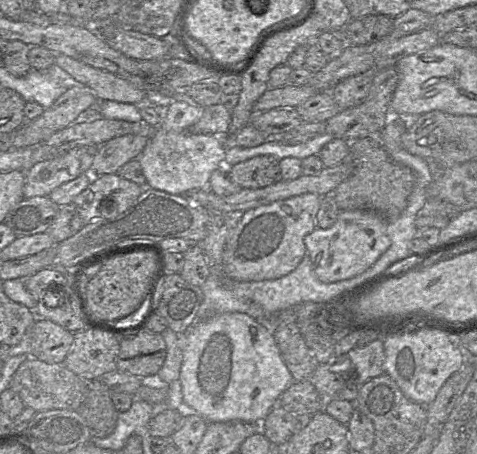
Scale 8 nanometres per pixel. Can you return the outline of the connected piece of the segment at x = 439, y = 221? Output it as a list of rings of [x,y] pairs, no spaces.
[[[428,198],[416,215],[415,225],[418,230],[430,227],[442,230],[460,212],[457,206],[448,201]]]

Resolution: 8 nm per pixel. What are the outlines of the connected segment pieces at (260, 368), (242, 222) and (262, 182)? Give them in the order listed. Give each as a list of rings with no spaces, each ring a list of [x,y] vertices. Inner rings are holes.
[[[227,312],[208,319],[196,320],[182,334],[183,360],[180,383],[186,411],[195,411],[207,422],[240,420],[261,424],[279,403],[283,392],[294,382],[284,363],[271,327],[246,313]]]
[[[305,193],[243,212],[227,239],[223,251],[225,275],[235,281],[263,281],[281,278],[297,268],[307,253],[304,238],[317,228],[316,215],[322,196]]]
[[[261,155],[229,168],[228,178],[242,189],[264,188],[282,180],[280,160]]]

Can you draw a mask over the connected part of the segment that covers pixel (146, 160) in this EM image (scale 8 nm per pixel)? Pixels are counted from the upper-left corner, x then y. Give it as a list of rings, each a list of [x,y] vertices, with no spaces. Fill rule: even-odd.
[[[173,100],[171,105],[167,109],[164,109],[163,121],[157,127],[155,134],[152,136],[152,138],[149,139],[148,144],[145,146],[143,152],[138,158],[141,164],[143,173],[145,175],[147,187],[160,190],[160,191],[164,191],[164,192],[167,192],[173,195],[183,195],[189,190],[200,190],[200,189],[206,189],[208,187],[208,183],[210,181],[210,177],[213,171],[221,168],[225,164],[227,148],[224,145],[224,138],[220,136],[212,135],[212,134],[193,134],[189,132],[189,127],[192,126],[194,123],[196,123],[202,117],[203,112],[204,112],[204,108],[198,106],[197,104],[189,104],[185,101],[179,101],[179,100]]]

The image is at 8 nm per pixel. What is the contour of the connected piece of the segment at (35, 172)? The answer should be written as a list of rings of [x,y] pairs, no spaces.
[[[79,146],[33,165],[25,172],[23,197],[48,196],[58,186],[90,173],[99,146]]]

